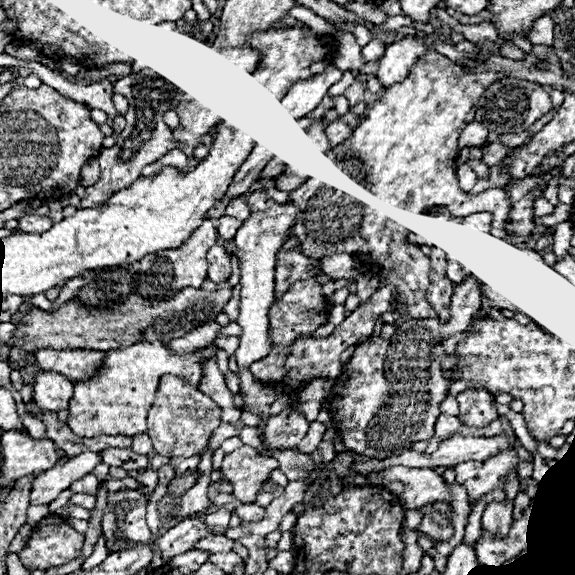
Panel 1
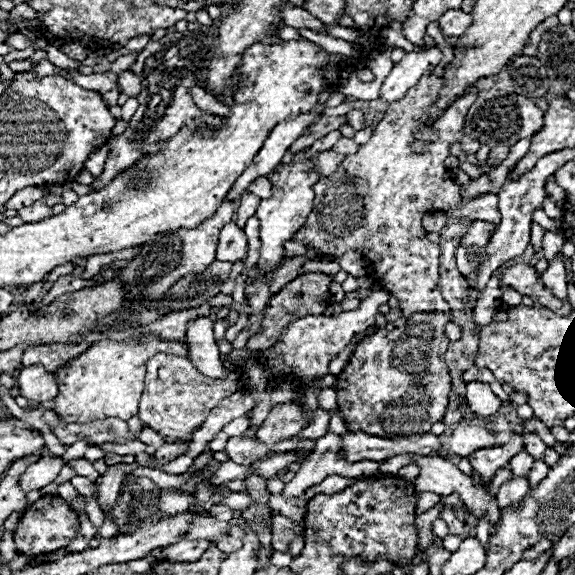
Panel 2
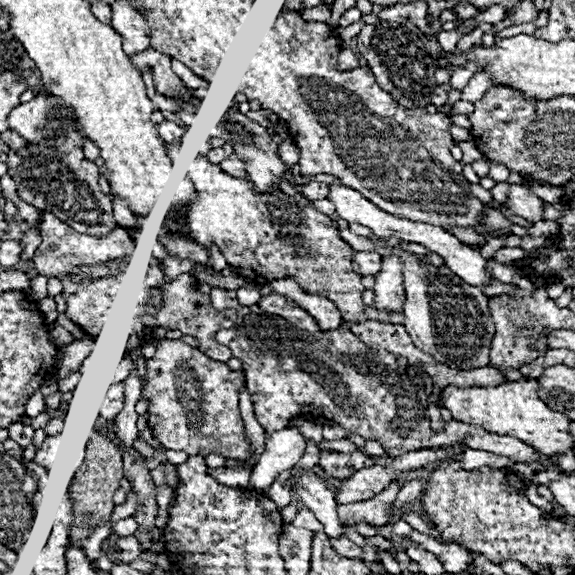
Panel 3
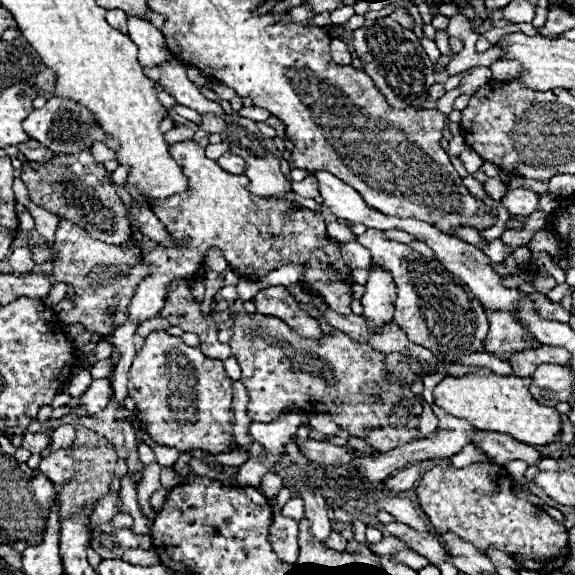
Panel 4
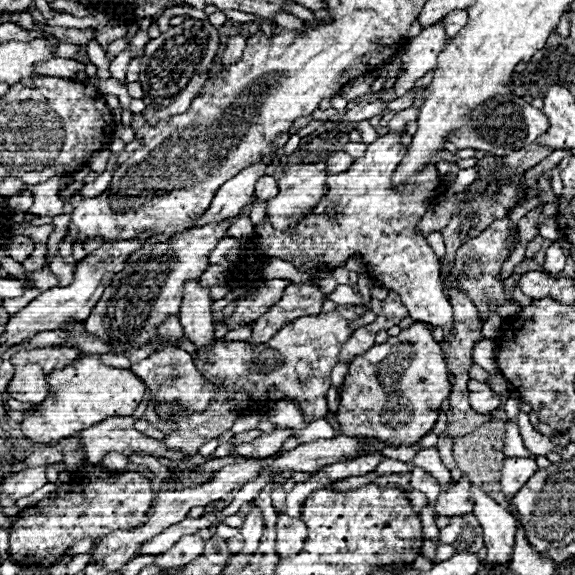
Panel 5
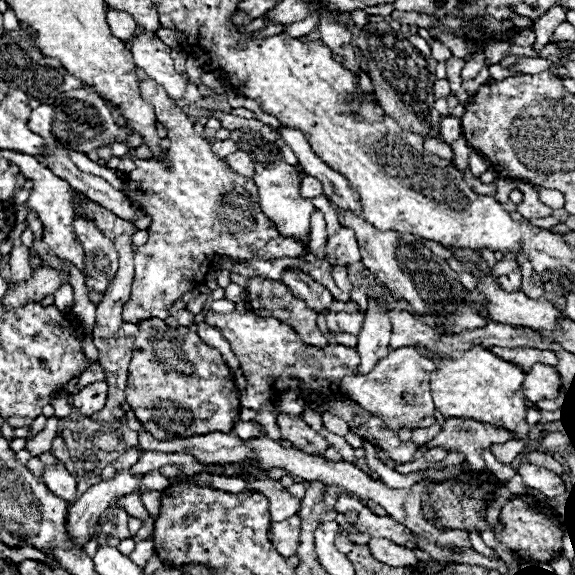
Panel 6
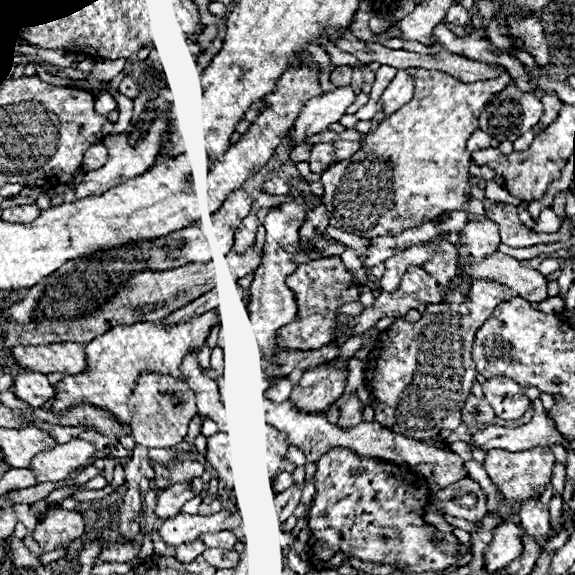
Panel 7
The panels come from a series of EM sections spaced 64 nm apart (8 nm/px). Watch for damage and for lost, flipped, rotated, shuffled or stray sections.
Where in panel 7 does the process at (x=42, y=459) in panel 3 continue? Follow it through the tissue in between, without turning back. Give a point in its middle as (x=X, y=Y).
(x=535, y=521)

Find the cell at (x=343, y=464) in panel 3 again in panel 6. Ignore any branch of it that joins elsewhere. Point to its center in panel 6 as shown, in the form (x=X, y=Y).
(x=294, y=431)

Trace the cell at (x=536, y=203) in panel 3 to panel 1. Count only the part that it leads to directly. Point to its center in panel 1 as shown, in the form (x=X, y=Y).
(x=31, y=224)

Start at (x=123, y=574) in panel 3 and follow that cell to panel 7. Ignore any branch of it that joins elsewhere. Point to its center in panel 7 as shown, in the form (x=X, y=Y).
(x=508, y=547)

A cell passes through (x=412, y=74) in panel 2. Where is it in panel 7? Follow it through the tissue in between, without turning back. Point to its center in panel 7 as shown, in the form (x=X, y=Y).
(x=400, y=92)

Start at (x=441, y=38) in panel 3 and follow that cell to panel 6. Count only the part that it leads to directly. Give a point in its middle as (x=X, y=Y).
(x=453, y=69)

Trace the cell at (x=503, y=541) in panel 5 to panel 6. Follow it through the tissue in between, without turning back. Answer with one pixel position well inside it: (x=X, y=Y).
(x=84, y=513)

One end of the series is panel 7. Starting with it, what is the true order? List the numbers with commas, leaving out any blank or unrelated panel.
7, 1, 2, 6, 5, 4, 3

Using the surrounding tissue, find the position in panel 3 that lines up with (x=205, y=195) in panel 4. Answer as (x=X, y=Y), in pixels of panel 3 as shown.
(x=207, y=196)

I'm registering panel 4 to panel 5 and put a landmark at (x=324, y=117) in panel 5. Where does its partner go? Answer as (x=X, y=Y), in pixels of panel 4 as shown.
(x=250, y=117)

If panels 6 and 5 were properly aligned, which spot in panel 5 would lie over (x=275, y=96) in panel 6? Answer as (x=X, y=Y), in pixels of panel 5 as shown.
(x=299, y=96)

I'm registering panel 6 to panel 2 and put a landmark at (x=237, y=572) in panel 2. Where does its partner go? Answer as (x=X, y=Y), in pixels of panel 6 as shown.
(x=337, y=572)

